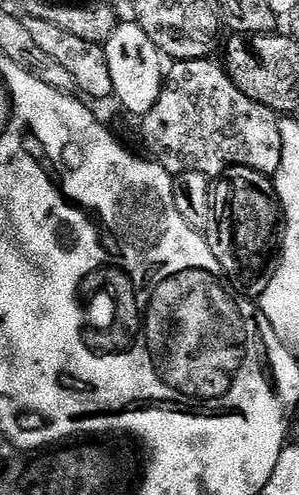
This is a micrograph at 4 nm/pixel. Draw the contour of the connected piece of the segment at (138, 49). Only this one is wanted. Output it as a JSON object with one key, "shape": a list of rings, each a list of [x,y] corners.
{"shape":[[[136,21],[129,22],[119,22],[104,46],[108,57],[108,70],[112,72],[113,98],[122,102],[124,110],[131,111],[135,117],[141,117],[149,113],[152,105],[156,105],[156,97],[160,97],[164,78],[164,56],[152,41],[152,37],[148,37],[148,33],[144,33],[144,29]]]}

